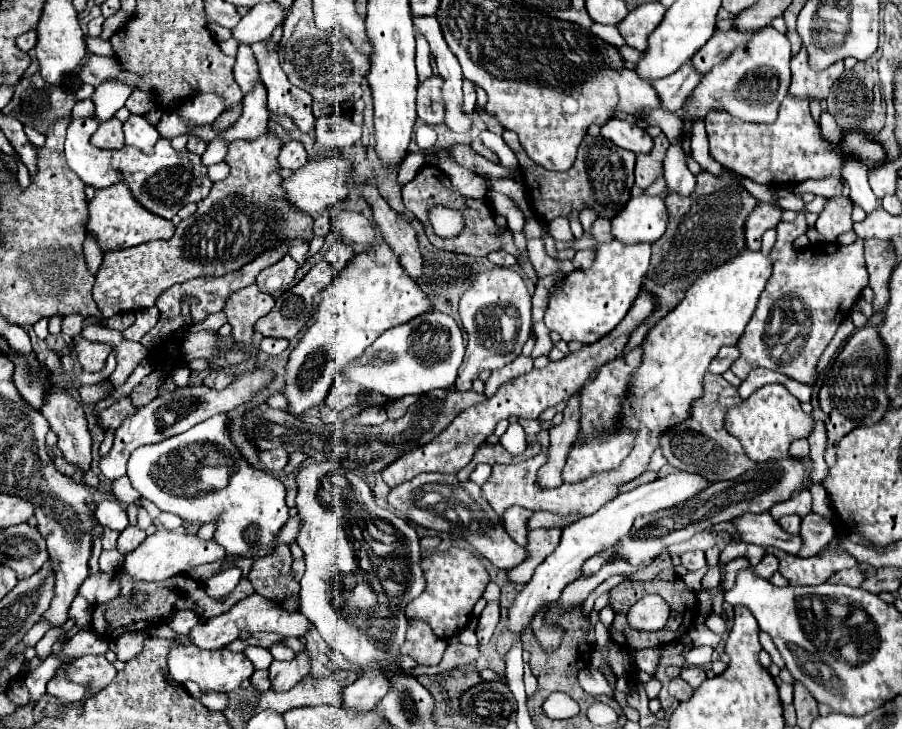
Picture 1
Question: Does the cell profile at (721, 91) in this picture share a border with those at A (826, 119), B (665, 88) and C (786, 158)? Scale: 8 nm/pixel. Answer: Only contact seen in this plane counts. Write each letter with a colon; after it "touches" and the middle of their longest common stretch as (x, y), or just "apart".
A: apart
B: touches (694, 88)
C: touches (748, 120)

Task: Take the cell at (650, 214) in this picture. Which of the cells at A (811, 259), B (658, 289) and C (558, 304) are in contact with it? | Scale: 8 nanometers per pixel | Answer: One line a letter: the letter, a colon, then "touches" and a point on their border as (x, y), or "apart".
A: apart
B: touches (667, 221)
C: touches (631, 243)

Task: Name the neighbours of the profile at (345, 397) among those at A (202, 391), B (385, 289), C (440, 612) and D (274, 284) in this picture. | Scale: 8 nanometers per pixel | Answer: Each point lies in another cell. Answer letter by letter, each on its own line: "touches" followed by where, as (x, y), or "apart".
A: apart
B: touches (327, 395)
C: apart
D: apart

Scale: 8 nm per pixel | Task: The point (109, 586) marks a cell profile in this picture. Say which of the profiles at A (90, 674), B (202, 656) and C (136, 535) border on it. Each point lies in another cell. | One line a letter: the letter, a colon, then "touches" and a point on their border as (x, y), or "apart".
A: apart
B: apart
C: apart

